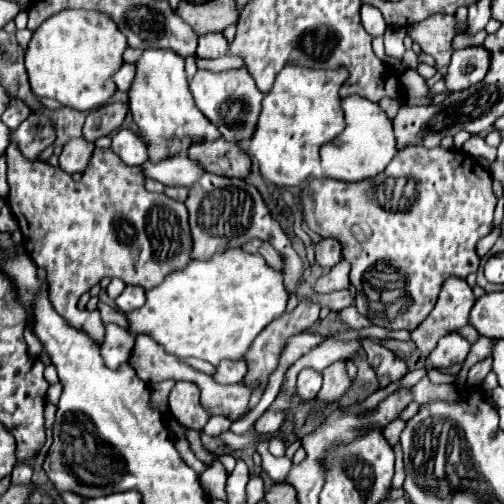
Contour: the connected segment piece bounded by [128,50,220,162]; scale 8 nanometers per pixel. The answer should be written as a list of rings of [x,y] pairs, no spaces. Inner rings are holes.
[[[146,50],[136,62],[136,78],[132,84],[130,112],[138,124],[138,134],[148,146],[152,162],[162,162],[180,152],[188,152],[192,140],[216,140],[220,132],[198,110],[192,100],[184,74],[184,58],[172,50]]]

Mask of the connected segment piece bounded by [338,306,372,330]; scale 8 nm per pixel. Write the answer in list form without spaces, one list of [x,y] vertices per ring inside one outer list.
[[[346,306],[346,308],[342,308],[338,314],[340,314],[342,322],[346,322],[346,324],[348,324],[350,328],[354,328],[354,330],[360,330],[360,328],[366,328],[366,326],[372,324],[366,316],[358,314],[358,310],[356,310],[354,306]]]

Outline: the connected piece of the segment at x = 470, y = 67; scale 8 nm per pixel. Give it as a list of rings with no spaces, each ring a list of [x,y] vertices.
[[[482,44],[456,50],[444,76],[448,90],[464,90],[480,82],[490,68],[490,60],[492,54]]]

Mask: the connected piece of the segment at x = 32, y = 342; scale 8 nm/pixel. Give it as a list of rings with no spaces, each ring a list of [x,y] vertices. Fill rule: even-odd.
[[[25,328],[24,330],[24,339],[28,346],[28,353],[32,358],[38,357],[42,351],[43,346],[41,342],[34,336],[30,328]]]

